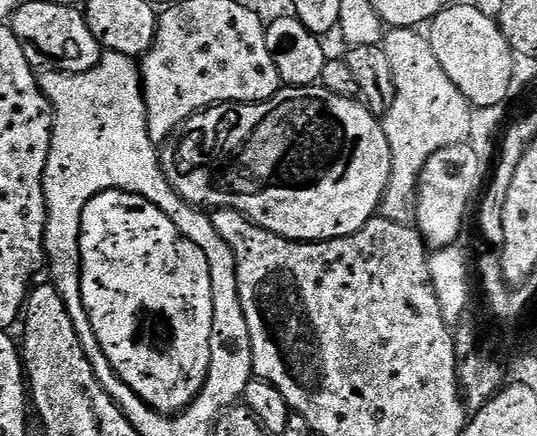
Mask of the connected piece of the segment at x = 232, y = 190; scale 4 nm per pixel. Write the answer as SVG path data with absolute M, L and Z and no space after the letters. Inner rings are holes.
M322 84L314 86L284 86L268 102L249 102L237 105L223 118L220 112L212 118L212 123L205 128L200 120L192 120L187 123L188 135L180 142L180 151L163 151L162 165L164 173L172 182L172 187L197 208L215 208L218 210L237 210L246 215L251 222L256 222L262 228L274 232L283 238L289 238L292 242L325 242L331 238L350 236L361 230L369 220L377 217L380 202L384 199L384 193L388 187L388 181L392 175L392 157L390 156L390 144L386 140L386 132L381 119L368 109L363 101L338 96L330 92Z

